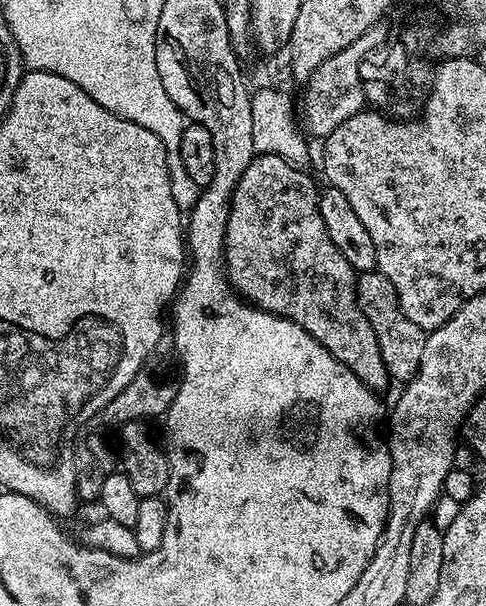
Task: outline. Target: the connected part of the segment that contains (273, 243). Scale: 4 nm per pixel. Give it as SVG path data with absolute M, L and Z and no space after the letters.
M263 153L255 156L249 167L245 167L245 175L237 179L237 187L231 192L225 223L223 267L227 280L232 290L256 309L289 319L313 335L313 339L317 339L325 351L345 363L345 367L349 367L357 379L375 391L378 385L388 384L389 381L387 368L377 347L377 335L373 335L373 327L369 327L369 319L365 319L355 297L356 271L345 255L337 251L333 239L329 239L329 231L325 231L325 219L321 219L319 210L320 190L315 189L314 179L306 172L306 168L284 161L275 154Z

